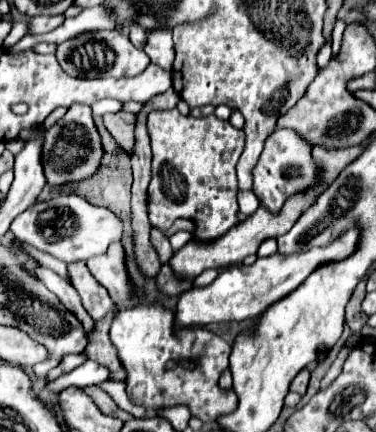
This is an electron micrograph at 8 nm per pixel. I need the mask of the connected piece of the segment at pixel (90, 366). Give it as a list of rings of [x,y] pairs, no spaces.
[[[88,359],[84,365],[76,367],[74,371],[70,371],[70,373],[66,373],[66,375],[50,381],[50,383],[46,383],[45,388],[48,391],[52,391],[52,393],[58,393],[58,391],[62,391],[62,389],[66,389],[70,385],[88,387],[88,385],[96,385],[96,383],[100,383],[104,379],[108,379],[106,367],[102,367],[96,361]]]

